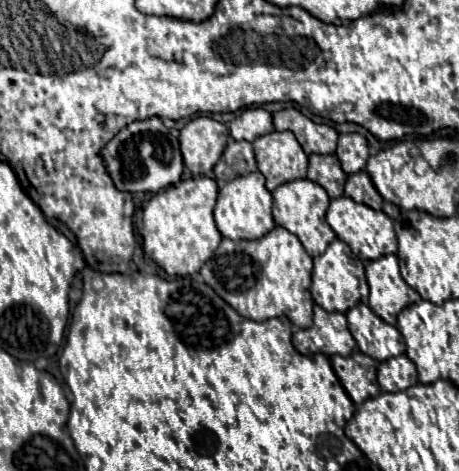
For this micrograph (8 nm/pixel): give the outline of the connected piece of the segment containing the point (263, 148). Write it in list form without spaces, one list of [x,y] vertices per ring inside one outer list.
[[[274,131],[254,141],[258,171],[266,177],[268,191],[282,183],[304,179],[308,169],[308,155],[290,131]]]

